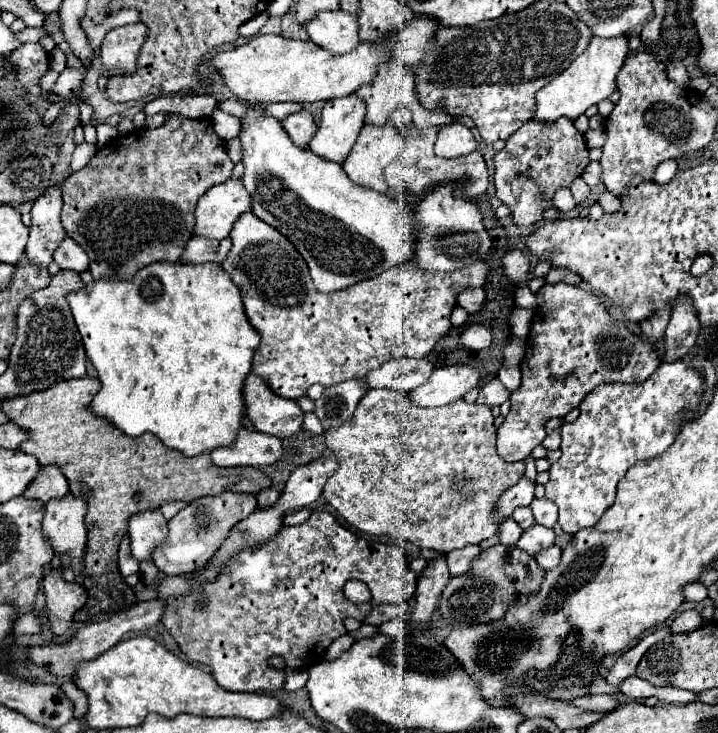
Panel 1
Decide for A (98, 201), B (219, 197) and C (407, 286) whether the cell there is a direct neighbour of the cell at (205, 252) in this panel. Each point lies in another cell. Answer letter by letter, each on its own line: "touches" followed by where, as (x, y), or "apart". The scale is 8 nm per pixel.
A: touches (184, 247)
B: touches (210, 238)
C: touches (228, 250)

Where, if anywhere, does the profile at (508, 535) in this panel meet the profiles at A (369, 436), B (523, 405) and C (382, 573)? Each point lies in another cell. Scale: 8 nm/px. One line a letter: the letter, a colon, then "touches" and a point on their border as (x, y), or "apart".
A: touches (493, 533)
B: apart
C: apart

